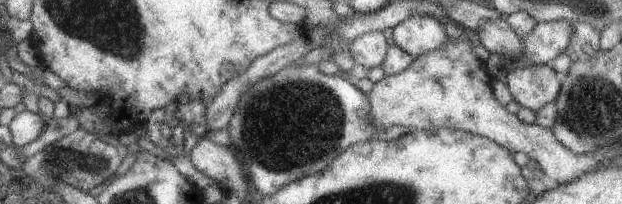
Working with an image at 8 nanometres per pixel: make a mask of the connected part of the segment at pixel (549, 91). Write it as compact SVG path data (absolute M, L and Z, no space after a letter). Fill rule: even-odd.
M537 64L537 66L507 66L501 72L503 82L507 84L513 102L517 102L521 108L539 110L545 104L551 104L557 100L561 82L559 74L549 64Z

